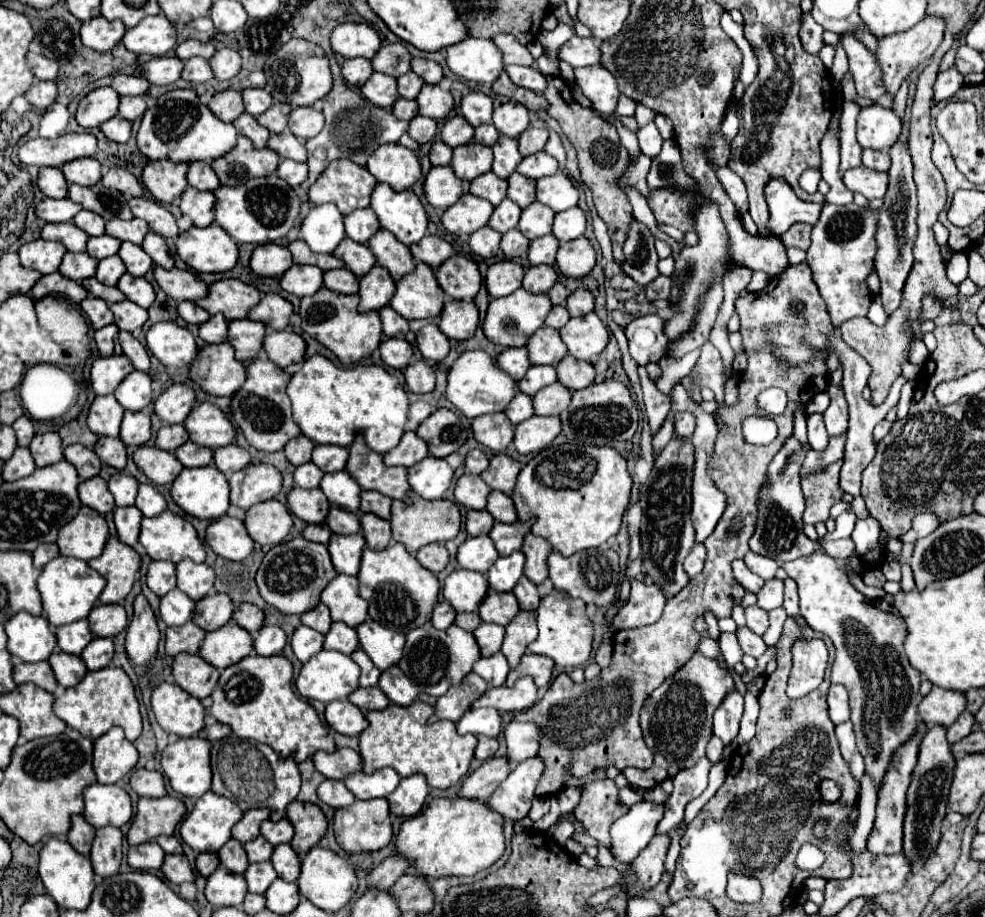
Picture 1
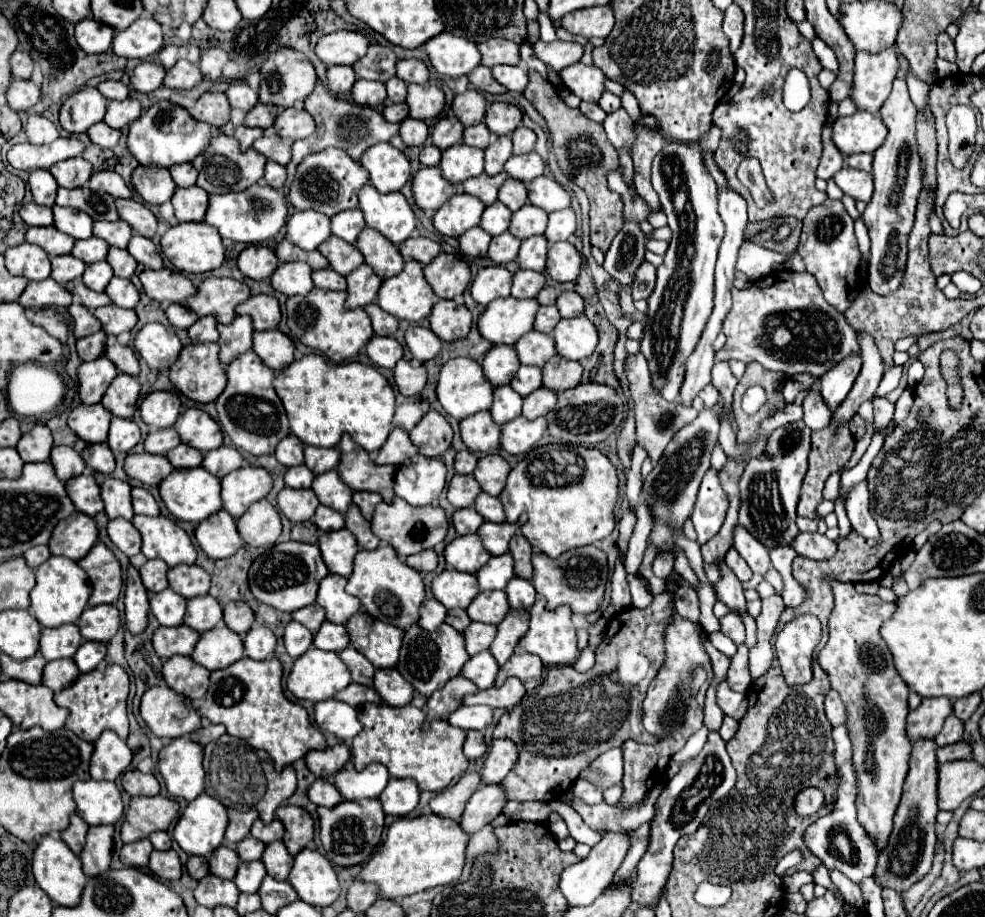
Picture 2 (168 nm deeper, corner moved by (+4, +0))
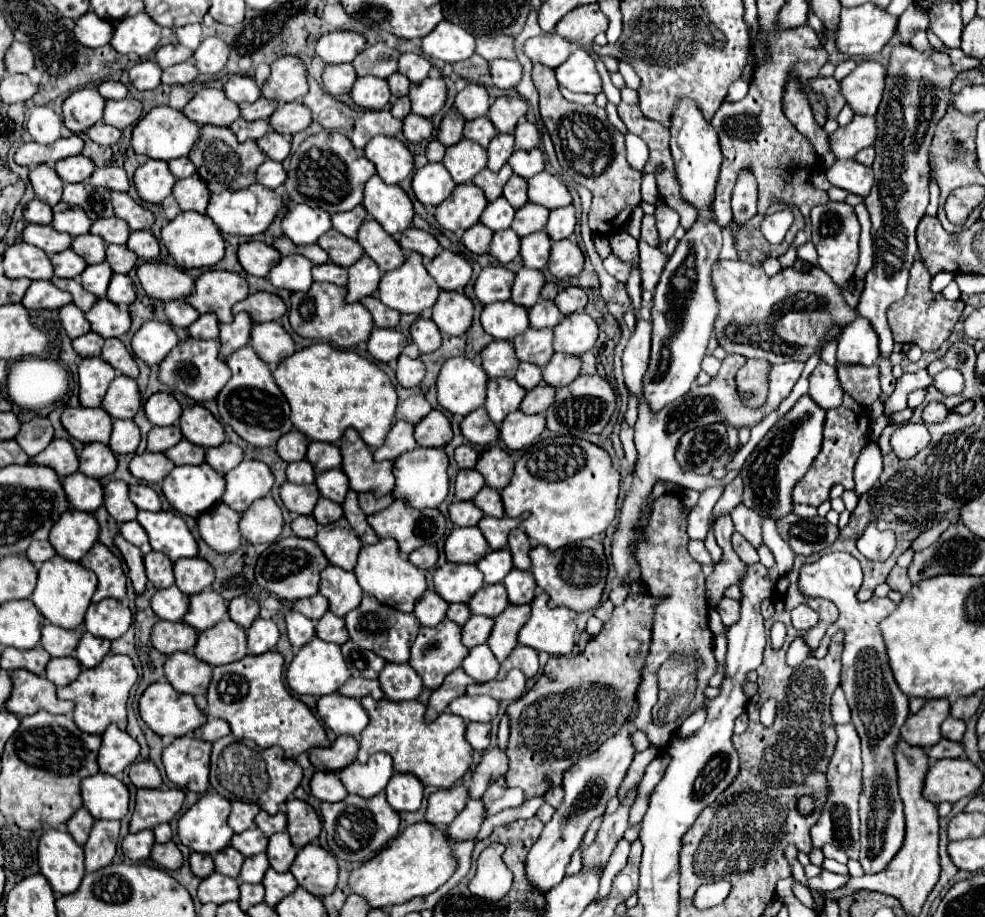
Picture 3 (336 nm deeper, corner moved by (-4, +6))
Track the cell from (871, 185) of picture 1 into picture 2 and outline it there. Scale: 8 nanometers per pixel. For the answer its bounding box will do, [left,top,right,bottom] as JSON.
[833,168,873,202]

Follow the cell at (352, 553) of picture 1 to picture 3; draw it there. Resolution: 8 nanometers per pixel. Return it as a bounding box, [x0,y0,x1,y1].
[315,518,361,570]

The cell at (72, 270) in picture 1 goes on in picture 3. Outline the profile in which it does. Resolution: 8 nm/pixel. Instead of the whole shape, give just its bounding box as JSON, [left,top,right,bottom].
[51,248,87,278]

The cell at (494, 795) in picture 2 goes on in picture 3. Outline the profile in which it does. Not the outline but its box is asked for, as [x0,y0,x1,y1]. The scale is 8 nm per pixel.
[447,798,487,842]

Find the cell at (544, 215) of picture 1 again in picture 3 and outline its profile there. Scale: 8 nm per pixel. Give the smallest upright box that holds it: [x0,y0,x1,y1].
[511,202,549,238]

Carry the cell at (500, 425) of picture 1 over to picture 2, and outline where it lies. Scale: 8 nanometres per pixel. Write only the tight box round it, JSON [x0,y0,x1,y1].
[459,412,501,452]

